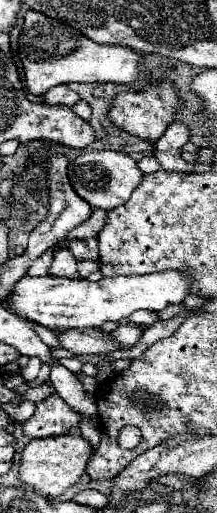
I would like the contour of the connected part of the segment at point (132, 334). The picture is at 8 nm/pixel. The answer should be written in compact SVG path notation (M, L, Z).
M128 323L128 325L122 325L122 327L118 327L116 331L112 331L110 337L112 337L112 339L118 339L120 347L126 349L128 343L136 343L136 341L142 337L142 329L140 329L138 325L134 325L134 323Z

